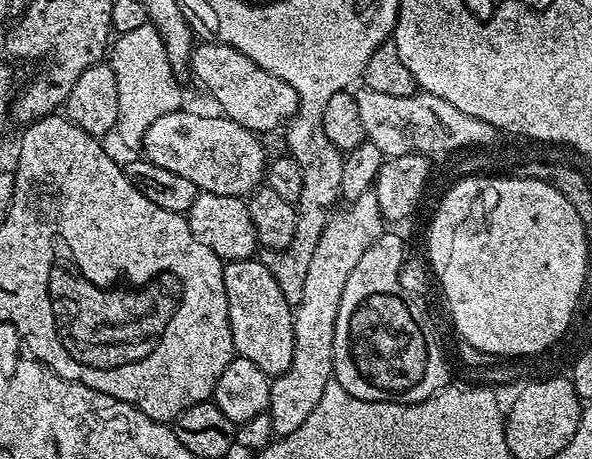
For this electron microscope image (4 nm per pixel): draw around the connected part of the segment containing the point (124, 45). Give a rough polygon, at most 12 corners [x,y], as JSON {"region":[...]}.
{"region":[[157,28],[110,46],[115,137],[139,147],[182,94]]}

